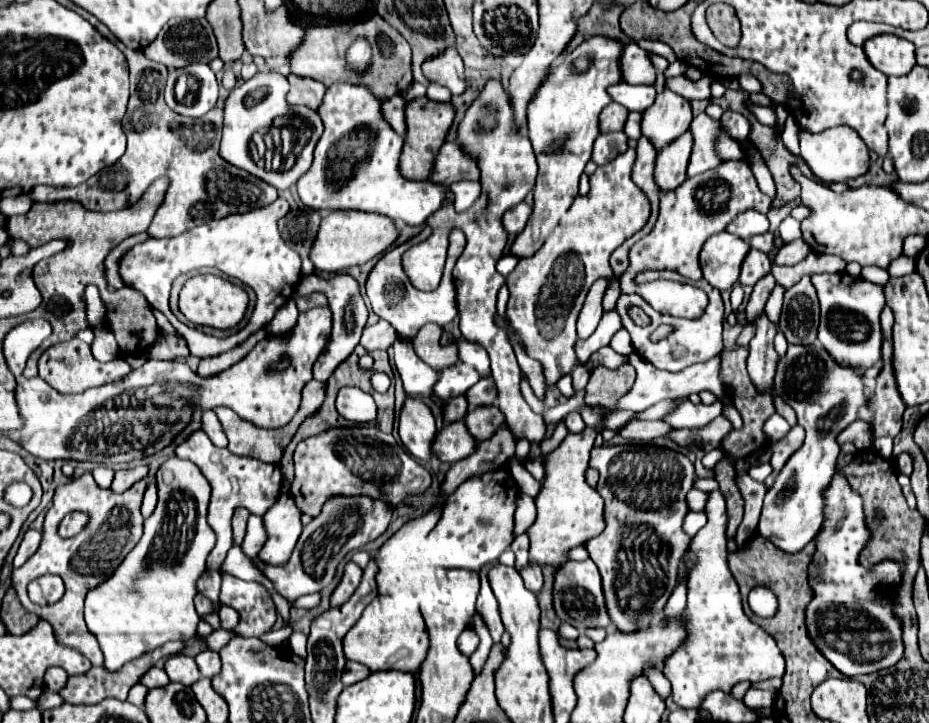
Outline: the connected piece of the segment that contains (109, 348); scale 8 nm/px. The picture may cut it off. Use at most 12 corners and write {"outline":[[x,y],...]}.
{"outline":[[94,328],[92,354],[100,362],[118,356],[108,328]]}

